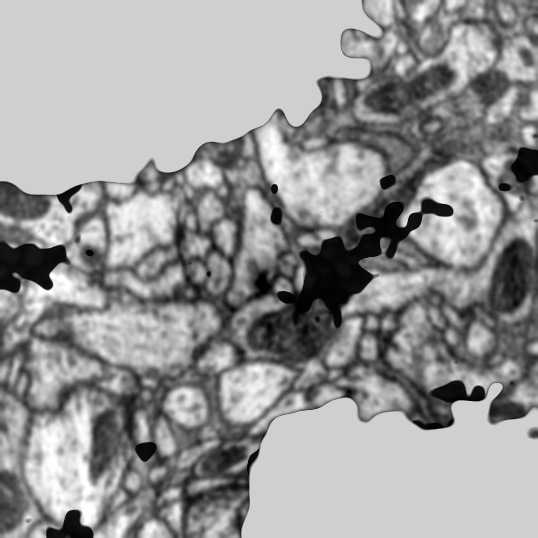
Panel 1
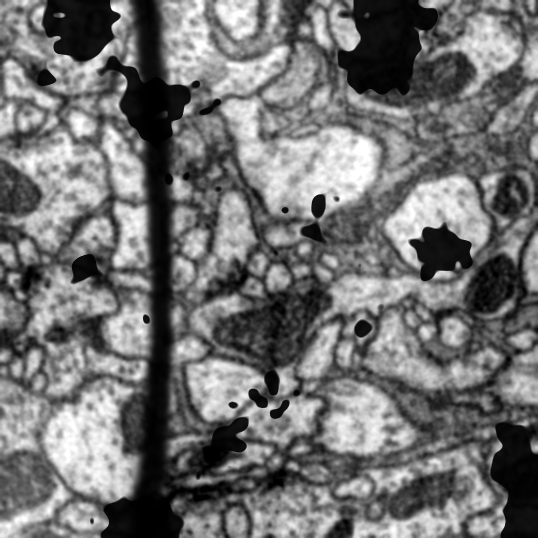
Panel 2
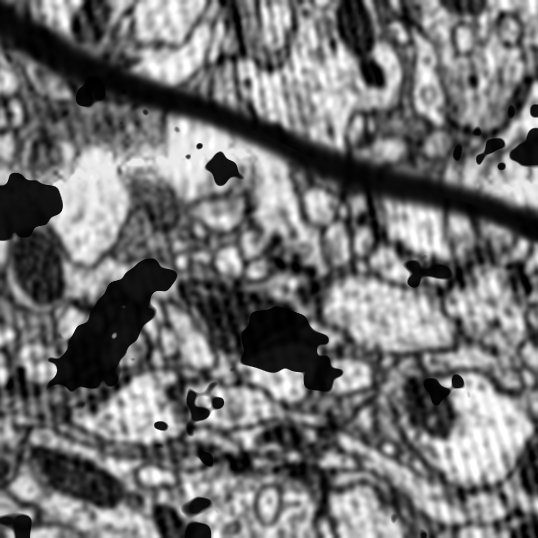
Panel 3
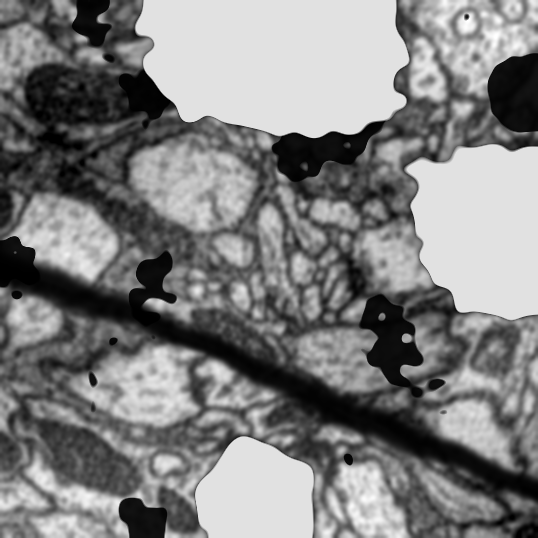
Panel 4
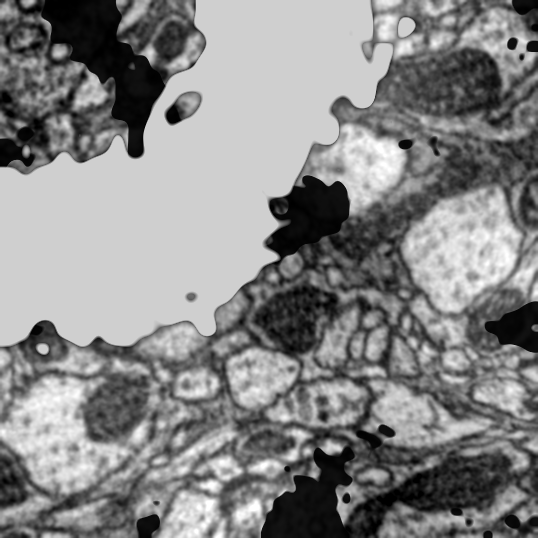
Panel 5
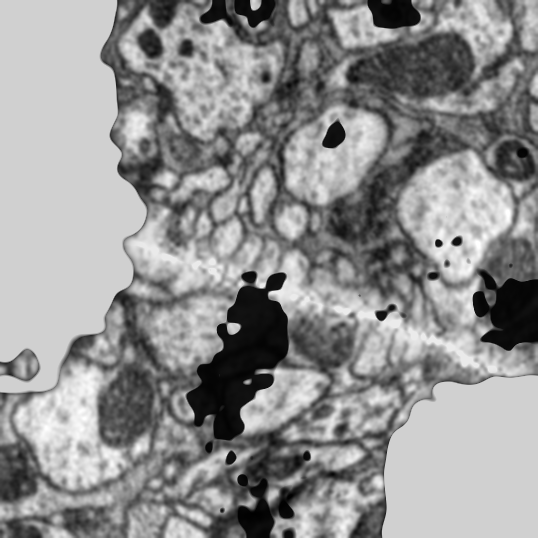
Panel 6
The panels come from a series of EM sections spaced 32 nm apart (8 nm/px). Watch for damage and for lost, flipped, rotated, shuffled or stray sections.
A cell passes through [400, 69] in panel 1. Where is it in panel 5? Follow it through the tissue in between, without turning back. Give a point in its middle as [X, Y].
[441, 39]

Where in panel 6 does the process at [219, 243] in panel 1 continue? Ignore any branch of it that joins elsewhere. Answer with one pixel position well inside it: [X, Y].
[227, 239]

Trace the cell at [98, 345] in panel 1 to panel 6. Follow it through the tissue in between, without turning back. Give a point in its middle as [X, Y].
[185, 337]

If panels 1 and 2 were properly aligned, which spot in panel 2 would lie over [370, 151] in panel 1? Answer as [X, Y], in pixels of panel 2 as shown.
[363, 141]

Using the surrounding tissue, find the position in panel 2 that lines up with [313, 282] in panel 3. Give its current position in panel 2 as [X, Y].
[202, 303]

